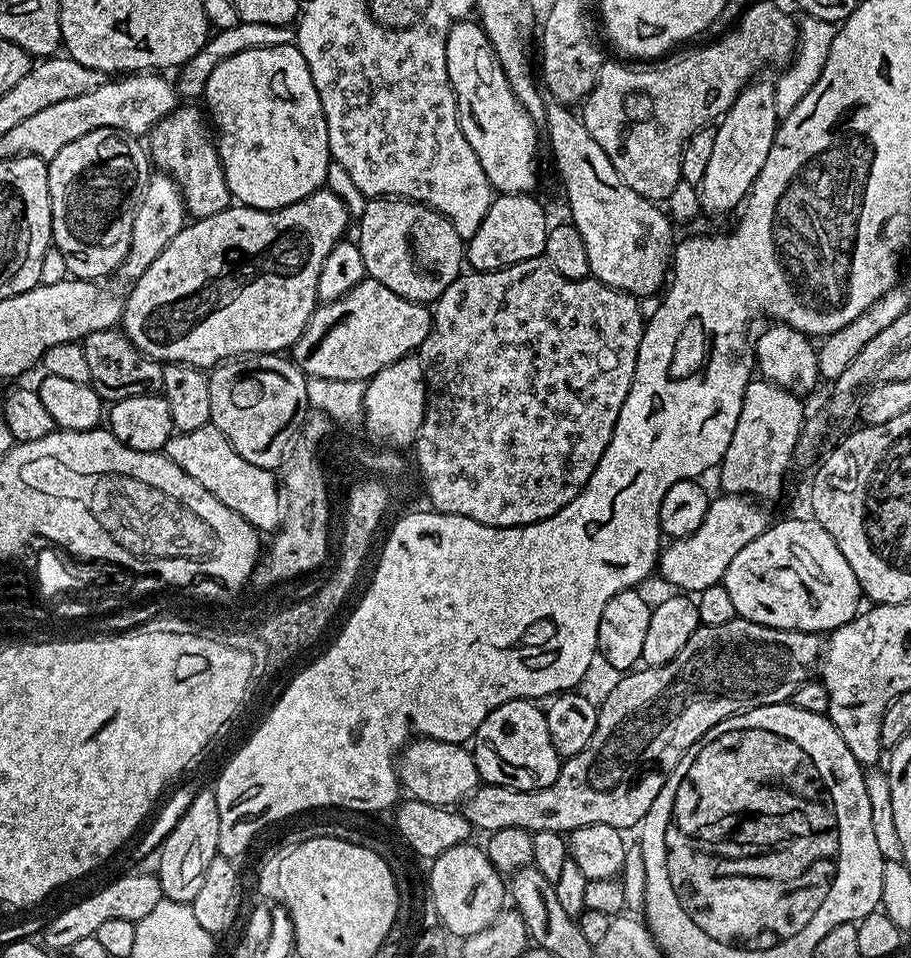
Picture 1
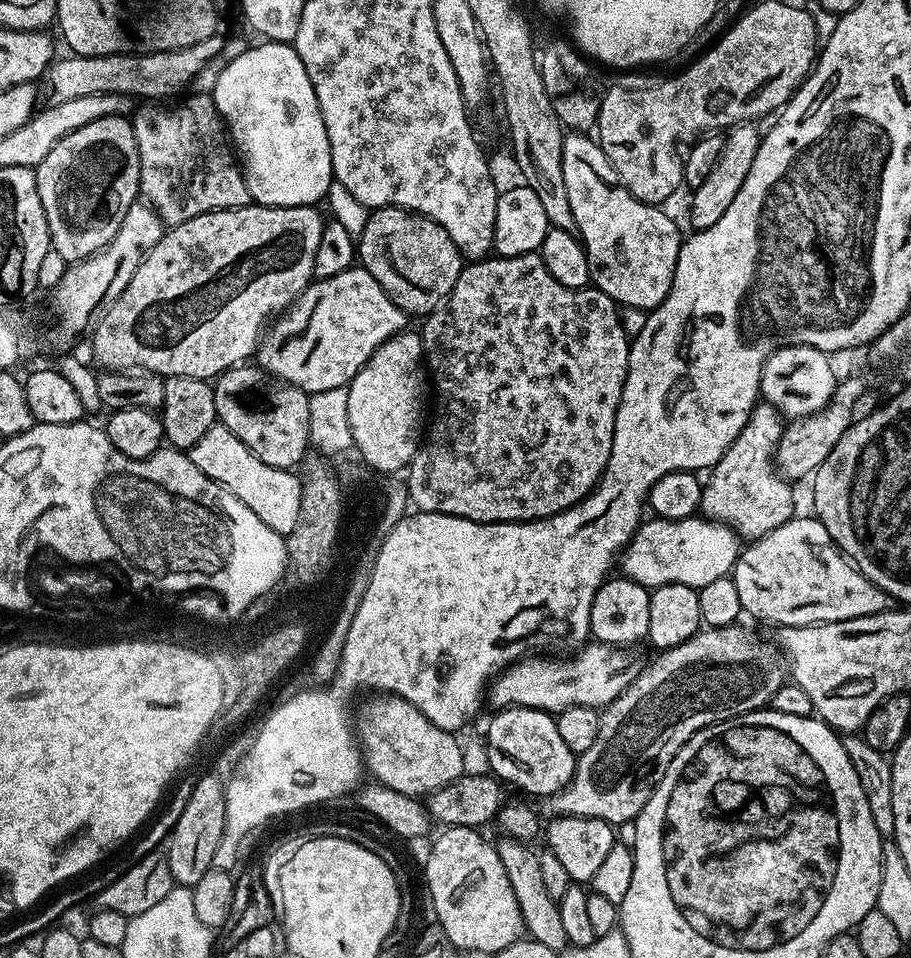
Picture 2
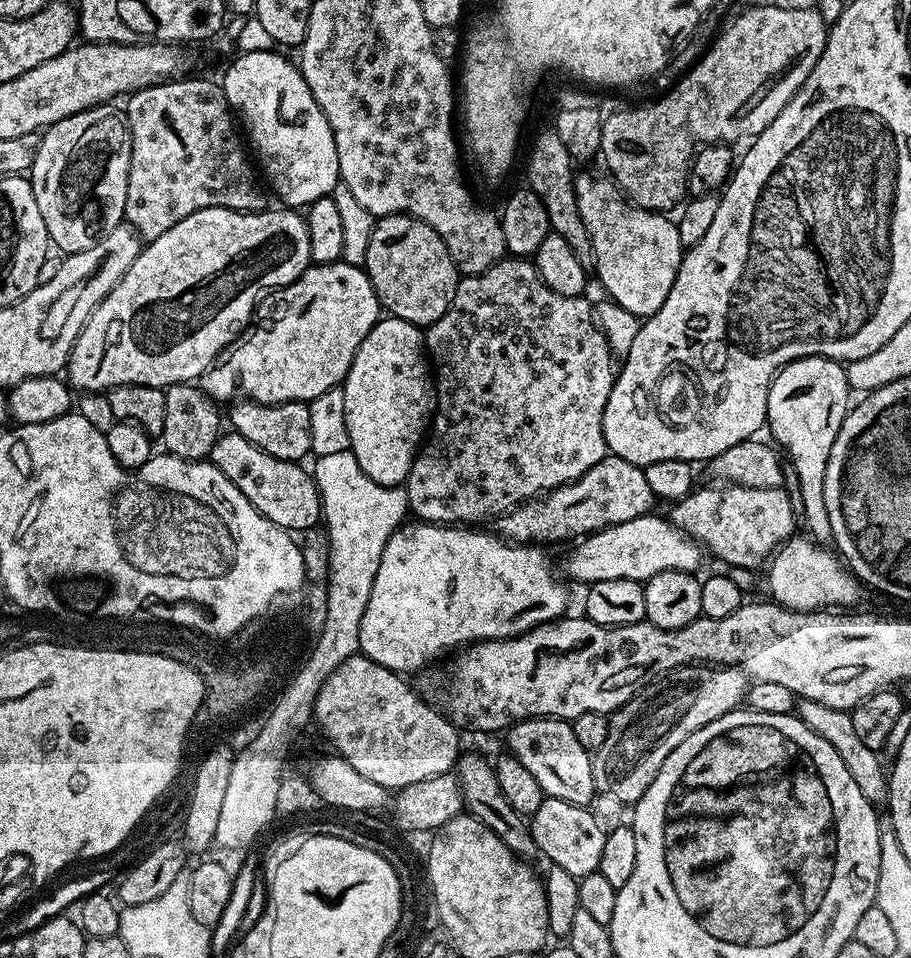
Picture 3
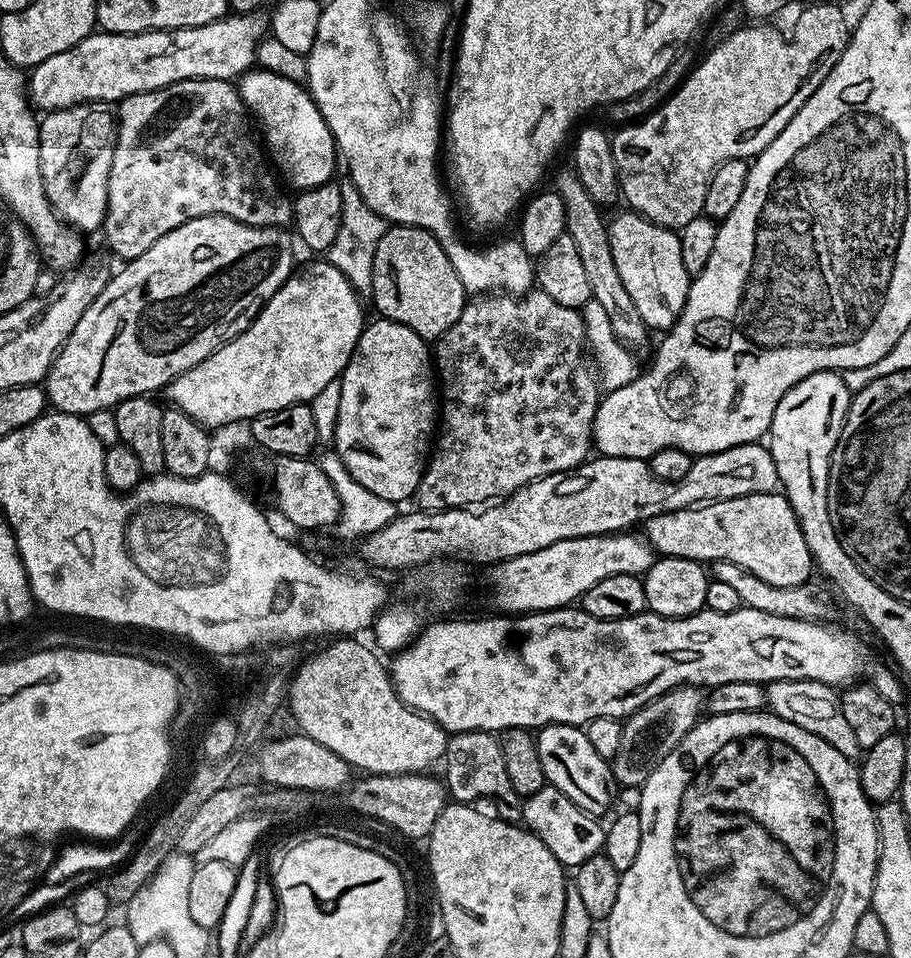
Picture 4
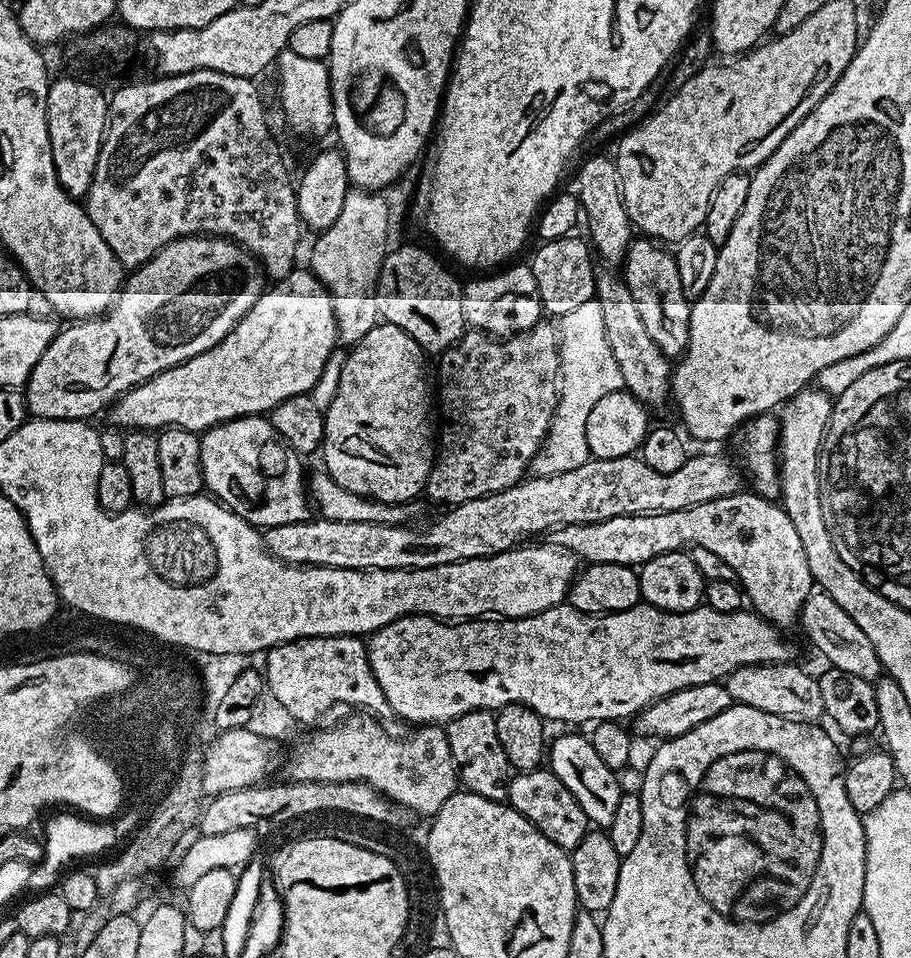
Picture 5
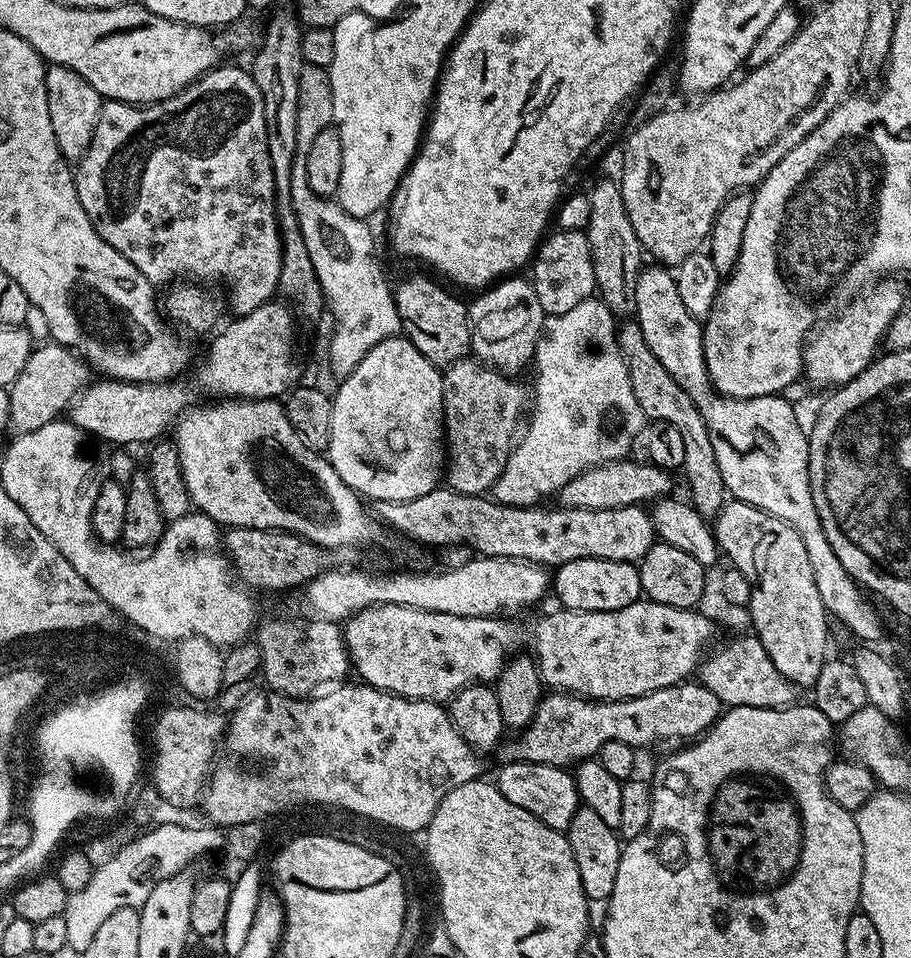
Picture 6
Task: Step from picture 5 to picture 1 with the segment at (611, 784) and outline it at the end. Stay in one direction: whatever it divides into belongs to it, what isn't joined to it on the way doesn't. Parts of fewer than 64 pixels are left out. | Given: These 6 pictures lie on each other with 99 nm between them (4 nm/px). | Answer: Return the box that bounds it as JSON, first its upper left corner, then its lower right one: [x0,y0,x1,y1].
[470,700,562,790]

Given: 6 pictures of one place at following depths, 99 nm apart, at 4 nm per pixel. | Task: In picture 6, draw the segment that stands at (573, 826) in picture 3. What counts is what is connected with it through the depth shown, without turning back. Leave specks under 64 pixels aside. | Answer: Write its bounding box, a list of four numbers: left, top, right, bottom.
[494,760,582,833]

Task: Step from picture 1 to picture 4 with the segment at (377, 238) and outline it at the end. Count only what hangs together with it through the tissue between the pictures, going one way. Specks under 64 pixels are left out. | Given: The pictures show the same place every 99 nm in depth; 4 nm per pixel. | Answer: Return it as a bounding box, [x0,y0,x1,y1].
[370,224,466,342]

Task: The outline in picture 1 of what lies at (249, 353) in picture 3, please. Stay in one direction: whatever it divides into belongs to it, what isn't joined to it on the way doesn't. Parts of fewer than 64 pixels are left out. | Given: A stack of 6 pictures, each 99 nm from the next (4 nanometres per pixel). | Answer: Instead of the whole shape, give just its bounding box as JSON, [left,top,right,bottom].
[290,278,432,382]

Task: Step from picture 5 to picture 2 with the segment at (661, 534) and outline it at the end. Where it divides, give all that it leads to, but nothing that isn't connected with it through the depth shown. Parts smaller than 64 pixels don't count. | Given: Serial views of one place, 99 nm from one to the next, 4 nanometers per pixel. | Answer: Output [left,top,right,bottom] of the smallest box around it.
[699,402,794,542]

